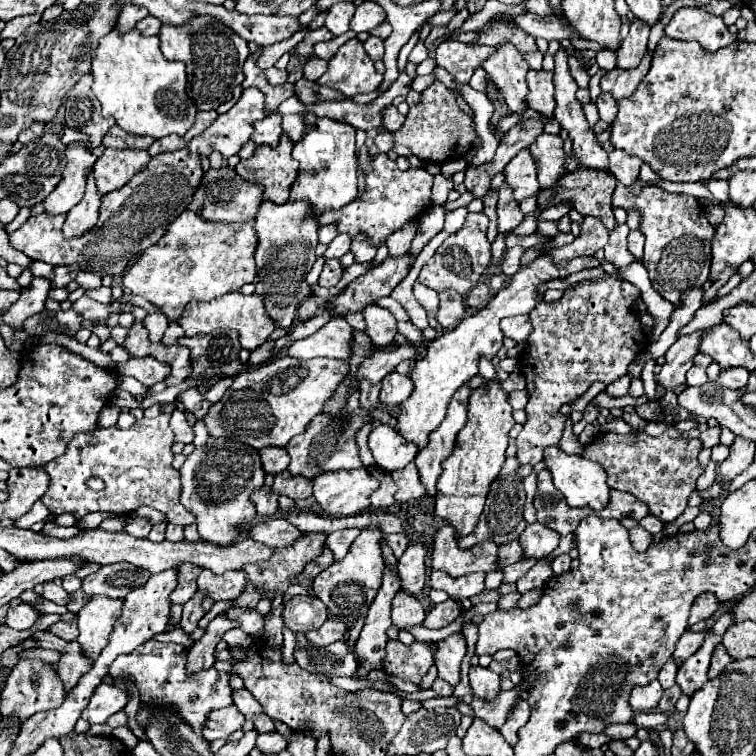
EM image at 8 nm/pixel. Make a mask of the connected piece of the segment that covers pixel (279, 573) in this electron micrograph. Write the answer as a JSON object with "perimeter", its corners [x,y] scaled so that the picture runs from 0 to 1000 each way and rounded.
{"perimeter":[[[401,705],[385,724],[364,726],[358,739],[327,747],[321,755],[340,776],[351,779],[351,790],[361,792],[374,787],[385,774],[385,766],[401,755],[401,750],[425,734],[433,708]]]}

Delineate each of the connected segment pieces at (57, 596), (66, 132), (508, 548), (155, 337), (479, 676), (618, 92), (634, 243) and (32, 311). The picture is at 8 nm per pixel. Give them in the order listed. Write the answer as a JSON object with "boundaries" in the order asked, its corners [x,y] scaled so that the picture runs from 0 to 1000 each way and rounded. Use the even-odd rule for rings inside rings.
{"boundaries":[[[[60,771],[57,774],[57,792],[65,792],[75,800],[89,800],[91,798],[91,784],[73,771]]],[[[86,168],[83,171],[81,187],[86,192],[89,192],[97,187],[107,187],[115,192],[118,198],[120,197],[118,189],[116,189],[116,180],[107,176],[106,173],[102,173],[101,171],[94,171],[93,168]]],[[[687,713],[663,721],[663,734],[660,734],[660,747],[663,747],[663,753],[665,753],[668,747],[684,745],[687,739],[692,739],[692,731],[689,731],[689,724],[687,724]]],[[[197,414],[192,422],[189,422],[189,430],[197,435],[197,448],[200,451],[213,451],[224,425],[216,414]]],[[[628,880],[620,885],[620,901],[628,922],[636,922],[642,927],[649,927],[657,922],[660,911],[660,893],[652,890],[647,882]]],[[[856,67],[848,78],[848,83],[835,91],[835,94],[824,94],[824,91],[811,91],[811,94],[803,94],[798,102],[795,102],[795,118],[808,123],[813,131],[824,131],[824,128],[832,128],[843,112],[848,110],[848,104],[856,99],[858,89],[861,89],[861,70]]],[[[835,306],[832,308],[832,332],[837,335],[840,343],[851,340],[851,321],[853,321],[853,313],[851,313],[848,306]]],[[[44,366],[38,382],[30,385],[28,393],[22,396],[22,401],[4,414],[4,425],[9,430],[15,430],[17,435],[28,433],[36,419],[49,417],[60,406],[65,382],[67,382],[67,374],[60,366]]]]}

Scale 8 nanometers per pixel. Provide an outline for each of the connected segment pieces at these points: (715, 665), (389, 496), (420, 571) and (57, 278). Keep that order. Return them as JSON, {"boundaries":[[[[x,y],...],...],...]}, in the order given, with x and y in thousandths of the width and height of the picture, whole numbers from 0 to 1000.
{"boundaries":[[[[948,853],[948,856],[946,856],[946,861],[943,861],[943,869],[940,869],[938,898],[948,896],[948,893],[959,885],[959,880],[962,880],[962,877],[967,877],[967,874],[970,874],[970,869],[959,861],[959,856],[956,856],[956,853]]],[[[491,620],[491,628],[499,631],[501,639],[504,639],[501,649],[496,649],[496,652],[491,655],[491,671],[493,671],[493,673],[512,673],[515,668],[522,665],[522,660],[520,660],[520,655],[522,655],[522,649],[525,649],[522,636],[517,634],[515,626],[509,626],[509,623],[504,623],[504,620]]],[[[546,718],[538,724],[533,737],[528,739],[528,758],[530,758],[530,779],[552,787],[560,782],[565,769],[565,750],[562,750],[565,724],[560,718]]],[[[102,351],[95,352],[75,352],[71,354],[70,380],[87,380],[99,366],[104,356]]]]}

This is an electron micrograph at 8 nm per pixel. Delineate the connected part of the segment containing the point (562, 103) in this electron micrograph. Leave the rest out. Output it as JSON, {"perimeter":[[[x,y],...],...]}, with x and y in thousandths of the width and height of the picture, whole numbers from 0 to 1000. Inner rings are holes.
{"perimeter":[[[742,62],[737,70],[734,70],[734,131],[737,131],[737,142],[734,142],[734,149],[731,155],[742,163],[742,168],[753,176],[753,184],[758,187],[758,200],[766,210],[766,216],[771,221],[782,221],[782,224],[798,224],[803,226],[803,200],[795,194],[795,189],[790,187],[787,181],[787,173],[782,171],[790,160],[792,160],[792,149],[790,149],[790,142],[787,136],[776,136],[774,139],[774,152],[771,152],[771,139],[763,134],[761,128],[761,120],[766,118],[761,104],[755,102],[753,91],[750,91],[750,67]],[[779,160],[779,163],[776,163]],[[782,165],[782,168],[779,168]]]}

